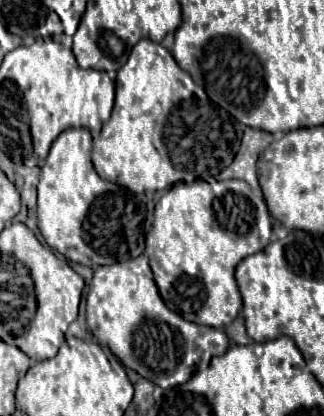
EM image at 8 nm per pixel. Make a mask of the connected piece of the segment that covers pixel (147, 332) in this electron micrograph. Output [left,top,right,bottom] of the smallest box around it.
[86,255,228,387]

